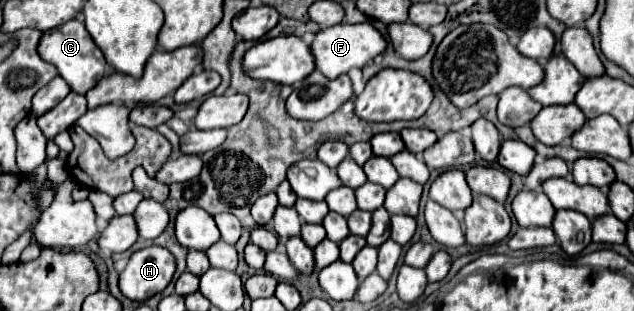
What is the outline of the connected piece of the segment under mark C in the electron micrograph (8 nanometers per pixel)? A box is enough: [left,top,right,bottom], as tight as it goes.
[39,19,107,93]

